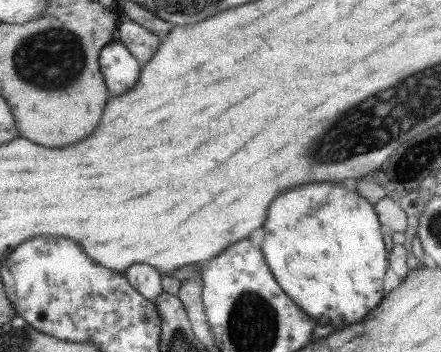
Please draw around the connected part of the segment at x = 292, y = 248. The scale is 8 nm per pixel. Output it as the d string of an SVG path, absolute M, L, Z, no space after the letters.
M335 182L307 183L295 187L295 189L289 189L273 199L272 205L268 207L268 217L264 222L263 231L264 240L260 250L264 254L265 263L268 264L276 283L280 285L281 291L285 293L285 296L288 296L301 309L301 312L304 312L315 324L321 327L329 325L335 330L341 330L346 326L363 321L369 315L369 312L379 306L379 301L383 297L383 283L381 281L383 281L383 273L385 273L385 267L387 267L385 245L383 245L383 239L381 239L379 221L377 221L374 207L371 207L357 193L353 193L353 191L349 191L348 188Z

